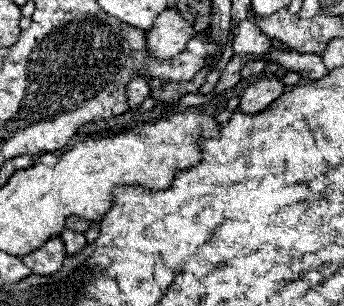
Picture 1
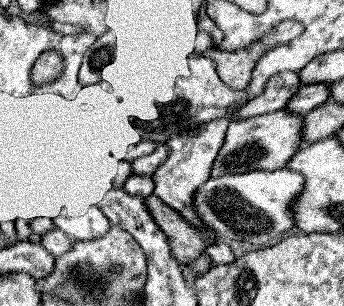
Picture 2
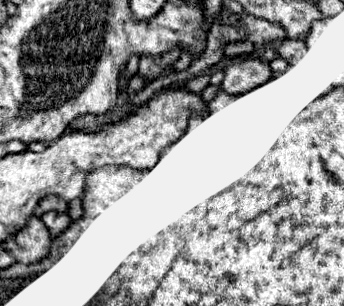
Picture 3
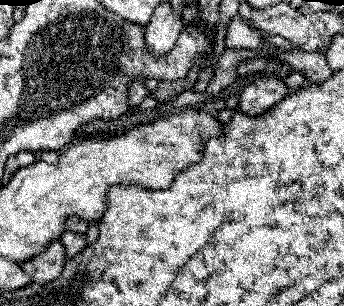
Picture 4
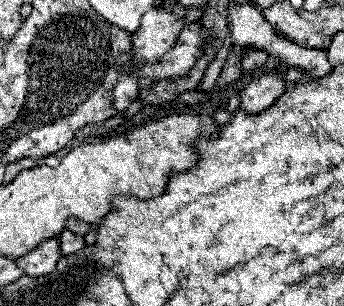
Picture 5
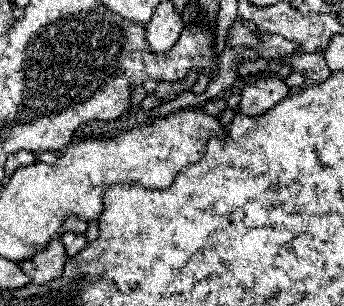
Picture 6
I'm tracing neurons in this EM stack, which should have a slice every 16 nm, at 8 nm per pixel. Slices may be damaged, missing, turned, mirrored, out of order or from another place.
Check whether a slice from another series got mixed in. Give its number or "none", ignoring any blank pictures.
2

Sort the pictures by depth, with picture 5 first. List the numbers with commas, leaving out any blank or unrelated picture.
5, 1, 4, 6, 3

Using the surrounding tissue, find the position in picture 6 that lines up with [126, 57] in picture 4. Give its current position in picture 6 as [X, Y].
[126, 57]

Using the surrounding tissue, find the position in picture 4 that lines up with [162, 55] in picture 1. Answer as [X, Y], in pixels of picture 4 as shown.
[158, 52]

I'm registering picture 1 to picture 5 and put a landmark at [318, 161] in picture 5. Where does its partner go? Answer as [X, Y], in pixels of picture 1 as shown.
[315, 162]

